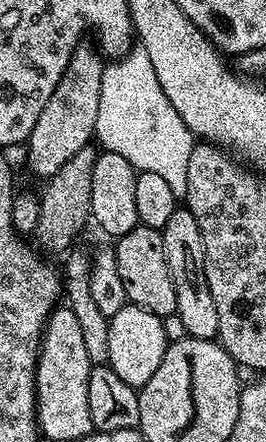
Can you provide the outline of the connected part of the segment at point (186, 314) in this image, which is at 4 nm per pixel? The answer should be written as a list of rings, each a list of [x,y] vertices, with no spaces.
[[[179,209],[171,213],[167,225],[160,228],[163,237],[163,249],[167,253],[167,269],[171,269],[171,281],[175,281],[175,301],[177,315],[187,328],[187,336],[191,339],[217,339],[219,329],[219,313],[215,313],[215,301],[211,301],[209,286],[205,280],[205,254],[203,253],[203,237],[199,233],[199,225],[188,209]]]

